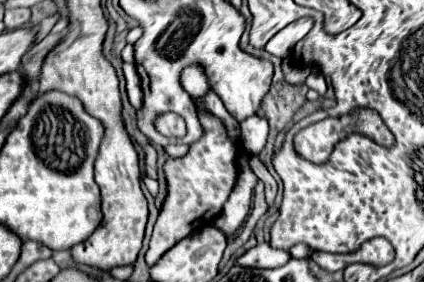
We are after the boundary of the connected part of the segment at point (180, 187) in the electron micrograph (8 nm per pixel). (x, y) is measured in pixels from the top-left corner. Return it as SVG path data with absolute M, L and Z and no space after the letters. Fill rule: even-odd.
M198 112L200 124L204 126L206 134L200 138L200 142L194 142L188 150L186 156L176 158L176 160L166 160L164 164L164 176L166 176L166 198L160 206L158 220L154 224L150 248L146 252L146 262L154 266L158 258L178 244L182 238L192 234L194 230L200 230L208 226L224 208L224 202L230 196L230 190L234 186L236 174L238 174L238 150L240 142L232 140L226 134L224 124L216 124L216 116L210 112ZM218 130L218 132L212 132Z

